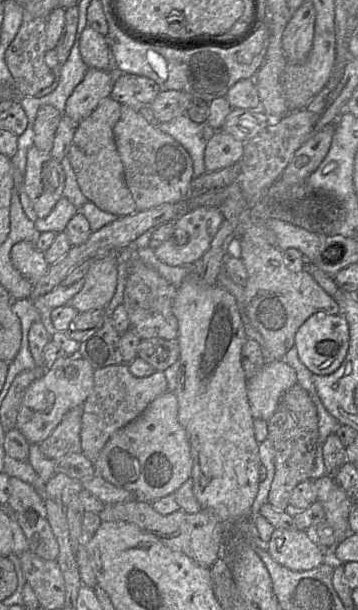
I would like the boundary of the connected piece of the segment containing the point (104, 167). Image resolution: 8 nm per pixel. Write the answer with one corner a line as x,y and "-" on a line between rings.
111,97
103,99
96,109
76,125
68,157
77,183
89,202
100,210
119,217
136,213
137,206
124,179
124,167
114,139
114,126
121,115
121,105

